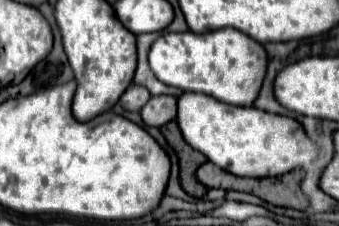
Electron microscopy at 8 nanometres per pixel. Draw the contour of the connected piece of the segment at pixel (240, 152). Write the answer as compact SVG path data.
M184 93L178 99L176 121L186 143L204 153L218 167L224 167L224 171L232 171L232 175L238 177L278 177L312 163L318 157L316 143L296 119L256 107L228 105L204 93Z

